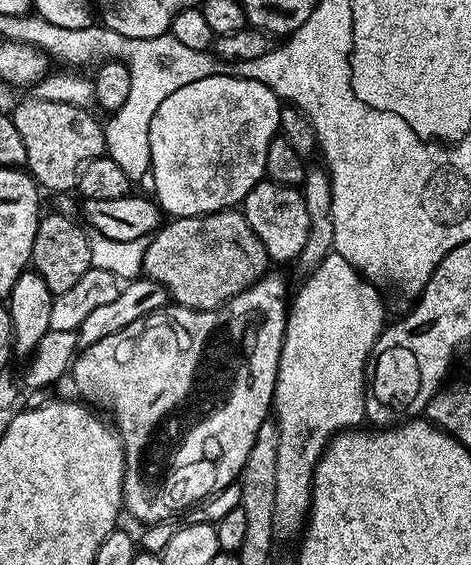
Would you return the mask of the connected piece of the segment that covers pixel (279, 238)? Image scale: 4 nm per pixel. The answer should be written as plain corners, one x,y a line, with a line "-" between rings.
266,179
259,181
242,201
241,212
249,227
253,227
253,235
261,239
272,262
294,262
298,258
301,247
305,247
305,238
309,235
309,211
305,211
305,199
296,186
278,185
276,181

